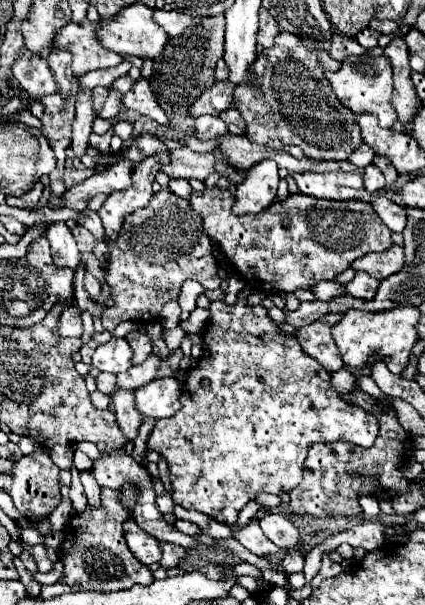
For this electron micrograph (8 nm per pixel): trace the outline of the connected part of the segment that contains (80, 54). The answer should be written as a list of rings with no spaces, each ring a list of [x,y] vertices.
[[[83,20],[83,24],[69,22],[55,36],[57,48],[67,48],[73,54],[73,74],[85,74],[97,68],[113,68],[125,58],[113,50],[105,50],[97,38],[97,22]]]

